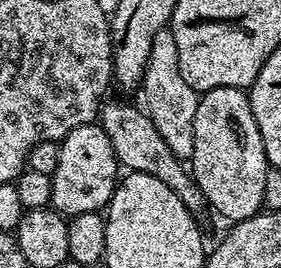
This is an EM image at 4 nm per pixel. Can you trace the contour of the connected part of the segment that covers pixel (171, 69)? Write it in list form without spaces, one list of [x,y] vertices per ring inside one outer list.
[[[171,28],[154,35],[154,47],[150,47],[150,59],[142,82],[143,108],[154,123],[158,135],[166,139],[166,147],[175,157],[191,158],[194,151],[194,111],[198,111],[200,98],[194,87],[182,79],[182,67],[178,67],[178,43],[174,43]]]

